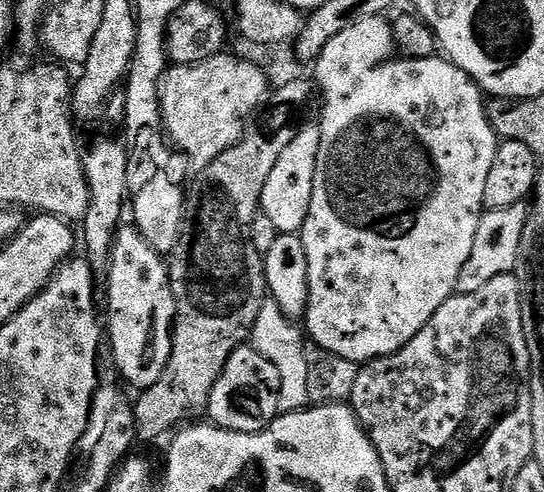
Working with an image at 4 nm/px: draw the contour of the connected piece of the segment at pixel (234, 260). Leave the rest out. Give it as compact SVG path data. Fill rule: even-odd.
M245 136L206 166L201 172L204 174L200 177L196 194L193 197L191 194L187 202L180 241L171 254L168 265L172 294L176 300L176 323L172 327L170 363L166 371L162 371L162 379L158 379L154 387L143 390L137 396L140 398L135 398L132 410L136 420L136 436L141 442L156 441L164 436L167 438L173 431L199 422L207 414L214 383L218 383L232 352L251 338L259 312L262 311L264 302L269 300L264 258L258 247L254 247L252 228L254 219L262 211L262 187L266 187L266 179L270 179L270 171L274 171L272 157L274 151L258 151L254 136Z

